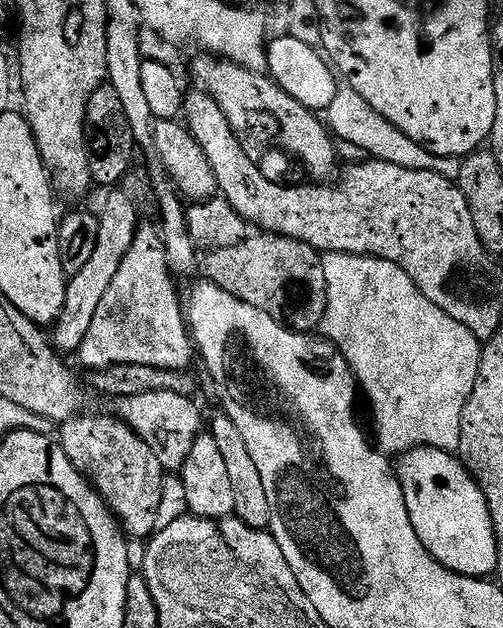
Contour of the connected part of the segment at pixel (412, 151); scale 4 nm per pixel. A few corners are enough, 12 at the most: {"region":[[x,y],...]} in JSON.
{"region":[[337,90],[326,126],[337,160],[368,156],[460,178],[457,156],[436,155],[390,125],[358,93]]}

